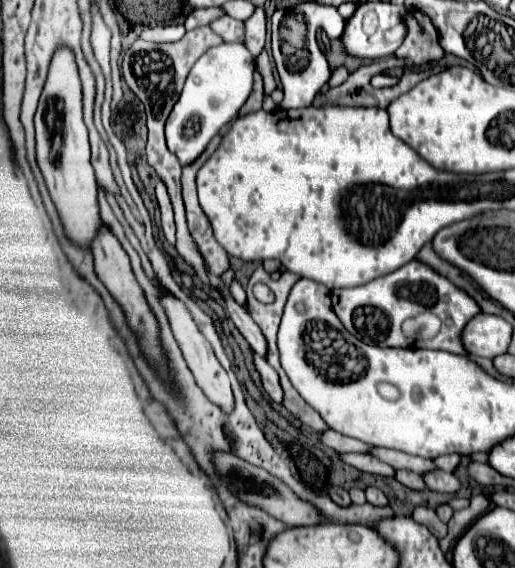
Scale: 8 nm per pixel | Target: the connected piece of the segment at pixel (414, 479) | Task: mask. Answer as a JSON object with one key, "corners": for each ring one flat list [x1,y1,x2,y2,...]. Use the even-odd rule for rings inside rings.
{"corners":[[397,470,397,472,395,472,395,478,397,478,403,486,407,486,407,488,411,488,411,490,425,490,425,488,427,488,425,482,423,482,423,478,421,478,419,474,415,474,415,472]]}

